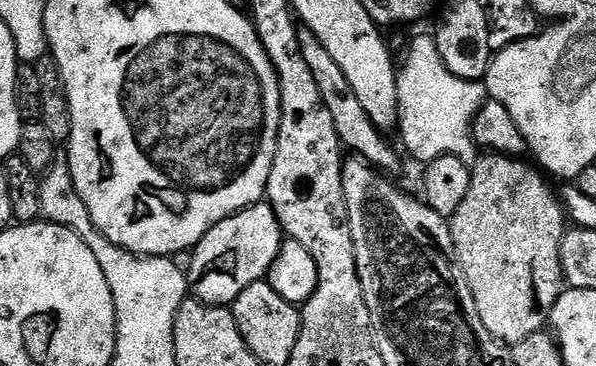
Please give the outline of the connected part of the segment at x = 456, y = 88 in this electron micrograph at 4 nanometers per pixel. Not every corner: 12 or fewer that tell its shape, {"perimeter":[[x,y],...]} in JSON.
{"perimeter":[[433,35],[398,73],[398,128],[422,166],[473,165],[485,83],[456,78]]}

